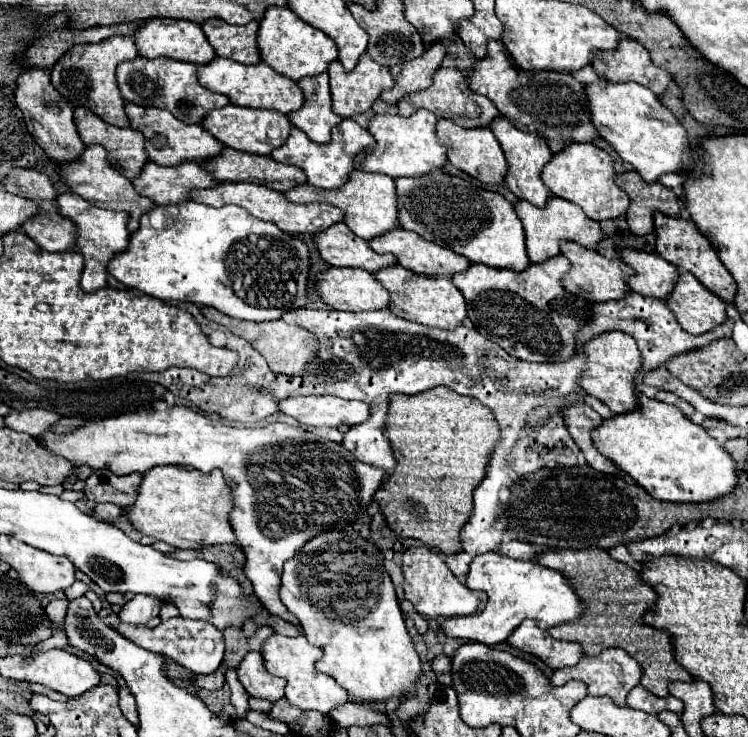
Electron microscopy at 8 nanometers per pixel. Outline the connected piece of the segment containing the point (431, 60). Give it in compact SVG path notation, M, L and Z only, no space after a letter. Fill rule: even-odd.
M432 44L430 48L424 50L422 56L406 62L406 64L398 64L398 66L390 68L396 84L392 90L382 92L380 98L386 104L398 104L398 100L402 96L418 92L418 90L426 90L432 84L432 74L440 68L444 54L446 54L446 50L442 44Z

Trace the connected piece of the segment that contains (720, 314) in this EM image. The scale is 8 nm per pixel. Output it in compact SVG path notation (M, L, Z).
M688 272L680 274L666 304L688 334L708 332L726 320L726 302L708 292Z

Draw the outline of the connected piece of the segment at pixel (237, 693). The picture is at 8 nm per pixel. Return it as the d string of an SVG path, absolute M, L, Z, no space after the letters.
M228 668L226 670L226 682L232 690L232 706L238 714L238 718L246 718L246 714L250 712L250 706L248 706L248 694L246 690L242 688L242 684L236 680L236 670L234 668Z

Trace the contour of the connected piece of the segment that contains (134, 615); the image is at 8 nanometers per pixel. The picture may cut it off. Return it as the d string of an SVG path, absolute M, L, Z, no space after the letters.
M134 596L128 604L124 604L120 612L120 620L128 624L146 624L150 618L156 618L162 602L154 596Z

